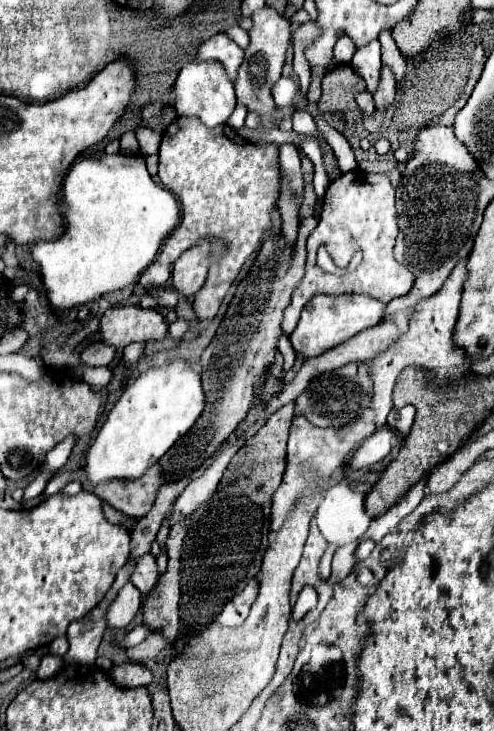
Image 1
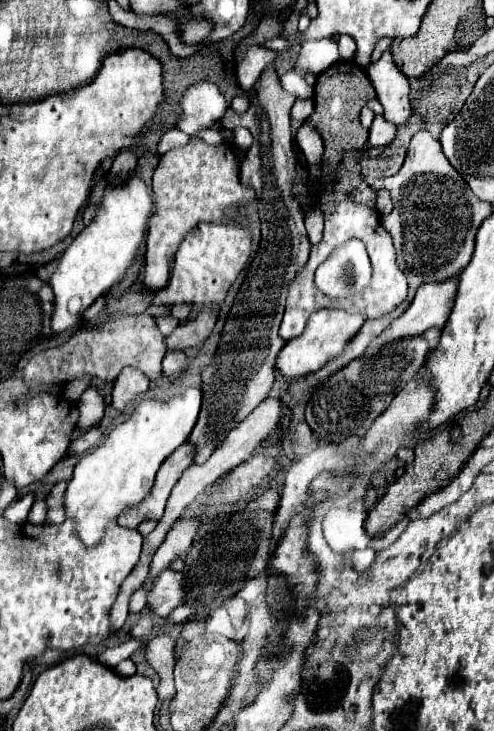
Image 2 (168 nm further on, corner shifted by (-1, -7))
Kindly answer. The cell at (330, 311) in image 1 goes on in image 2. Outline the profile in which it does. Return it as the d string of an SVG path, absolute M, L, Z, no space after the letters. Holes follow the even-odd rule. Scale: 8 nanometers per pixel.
M316 310L308 324L306 330L298 336L286 342L286 346L282 348L282 352L276 358L276 364L280 368L280 372L288 378L298 378L298 376L306 376L312 372L318 372L330 358L336 358L340 354L344 354L344 348L352 342L352 338L360 332L362 324L366 322L364 314L360 312L346 312L346 310Z

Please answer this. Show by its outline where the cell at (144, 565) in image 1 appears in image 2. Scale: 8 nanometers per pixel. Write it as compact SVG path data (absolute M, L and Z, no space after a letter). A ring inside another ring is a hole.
M164 570L156 576L156 580L150 582L148 588L148 608L156 614L166 618L176 606L180 606L184 600L182 590L182 574Z

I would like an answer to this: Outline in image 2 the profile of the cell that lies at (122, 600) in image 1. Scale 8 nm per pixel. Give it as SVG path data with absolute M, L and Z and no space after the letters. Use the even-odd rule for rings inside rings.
M140 588L140 590L136 590L136 592L132 594L132 598L130 598L130 614L140 612L144 606L146 606L146 590Z

